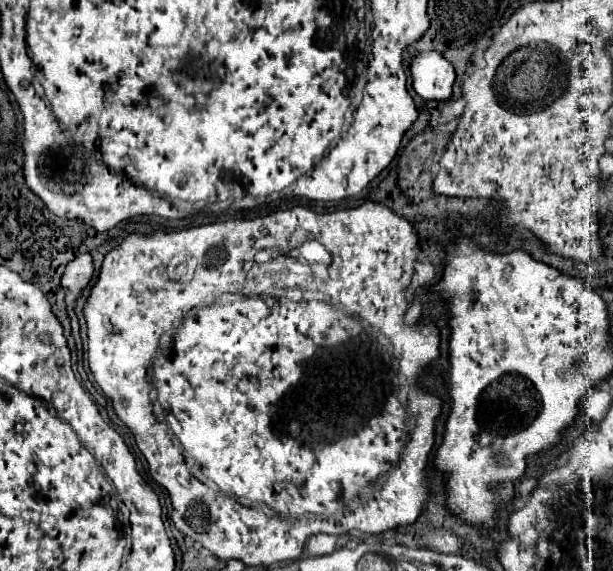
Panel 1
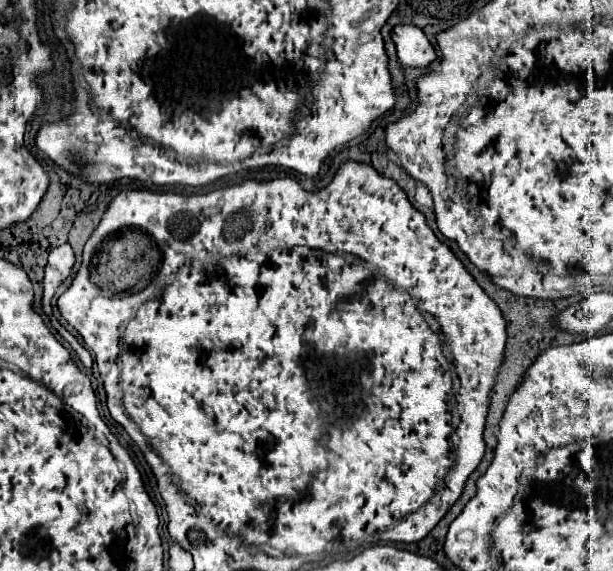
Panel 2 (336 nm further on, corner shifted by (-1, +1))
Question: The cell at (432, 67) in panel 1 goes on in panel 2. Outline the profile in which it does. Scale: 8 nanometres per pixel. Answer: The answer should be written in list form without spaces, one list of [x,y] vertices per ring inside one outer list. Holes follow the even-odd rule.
[[[407,24],[407,26],[395,26],[393,28],[393,42],[397,48],[399,62],[409,68],[429,68],[435,60],[437,54],[423,34],[421,28]]]

